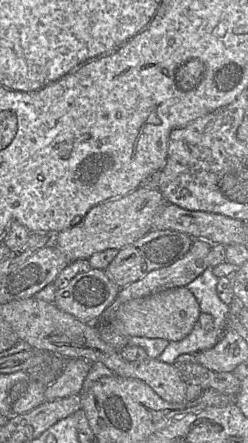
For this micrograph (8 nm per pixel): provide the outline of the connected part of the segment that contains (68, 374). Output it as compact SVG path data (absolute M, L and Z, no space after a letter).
M80 358L68 359L63 371L51 383L44 394L45 401L81 394L83 382L91 368L91 363Z

